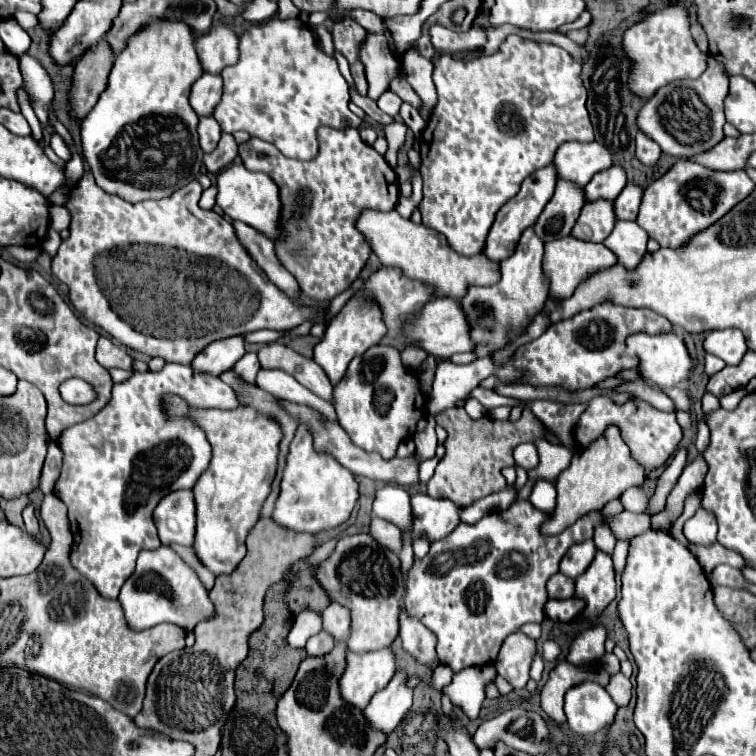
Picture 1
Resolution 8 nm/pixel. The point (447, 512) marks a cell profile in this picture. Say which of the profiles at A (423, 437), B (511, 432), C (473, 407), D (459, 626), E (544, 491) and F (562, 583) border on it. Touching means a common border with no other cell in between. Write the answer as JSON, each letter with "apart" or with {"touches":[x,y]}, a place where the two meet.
{"A":"apart","B":{"touches":[445,499]},"C":"apart","D":{"touches":[447,536]},"E":"apart","F":"apart"}

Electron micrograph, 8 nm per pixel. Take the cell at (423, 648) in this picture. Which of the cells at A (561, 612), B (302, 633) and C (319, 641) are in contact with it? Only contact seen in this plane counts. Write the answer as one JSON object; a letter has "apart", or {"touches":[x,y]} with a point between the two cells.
{"A":"apart","B":"apart","C":"apart"}

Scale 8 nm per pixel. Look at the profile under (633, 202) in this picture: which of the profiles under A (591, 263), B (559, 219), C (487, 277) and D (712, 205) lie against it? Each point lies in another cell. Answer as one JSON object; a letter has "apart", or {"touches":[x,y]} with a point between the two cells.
{"A":"apart","B":"apart","C":"apart","D":{"touches":[639,204]}}

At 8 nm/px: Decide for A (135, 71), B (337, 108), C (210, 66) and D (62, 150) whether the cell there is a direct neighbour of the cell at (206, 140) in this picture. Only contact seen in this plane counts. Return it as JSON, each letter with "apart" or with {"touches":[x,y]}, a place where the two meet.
{"A":{"touches":[198,136]},"B":{"touches":[217,123]},"C":"apart","D":"apart"}

